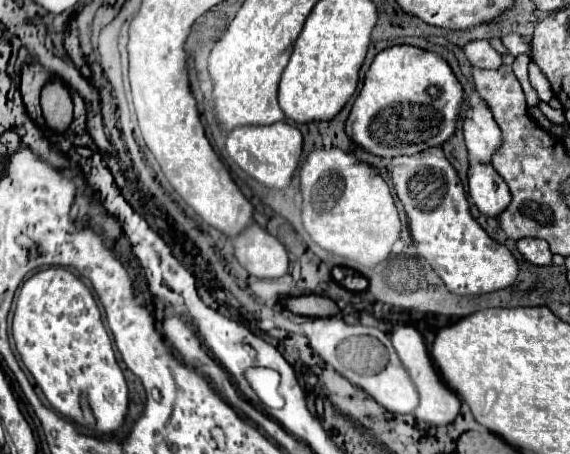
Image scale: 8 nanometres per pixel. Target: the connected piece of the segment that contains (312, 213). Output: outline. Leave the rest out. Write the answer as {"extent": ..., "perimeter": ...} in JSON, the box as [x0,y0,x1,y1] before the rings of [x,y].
{"extent":[300,148,400,266],"perimeter":[[[340,148],[314,150],[308,154],[300,168],[300,192],[302,192],[302,222],[310,238],[324,250],[360,262],[362,266],[376,266],[388,258],[392,244],[400,238],[400,216],[382,176],[366,162],[358,162],[352,154]]]}

